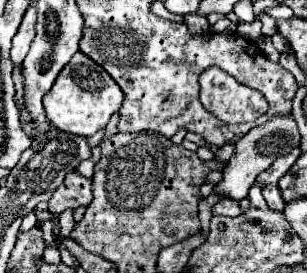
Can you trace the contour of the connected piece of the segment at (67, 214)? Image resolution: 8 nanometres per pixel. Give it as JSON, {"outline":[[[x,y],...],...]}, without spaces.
{"outline":[[[64,210],[64,212],[60,214],[60,224],[58,224],[58,226],[60,226],[60,236],[62,236],[62,238],[68,238],[70,232],[72,232],[72,228],[74,228],[74,224],[76,224],[72,214],[74,214],[74,210]]]}

